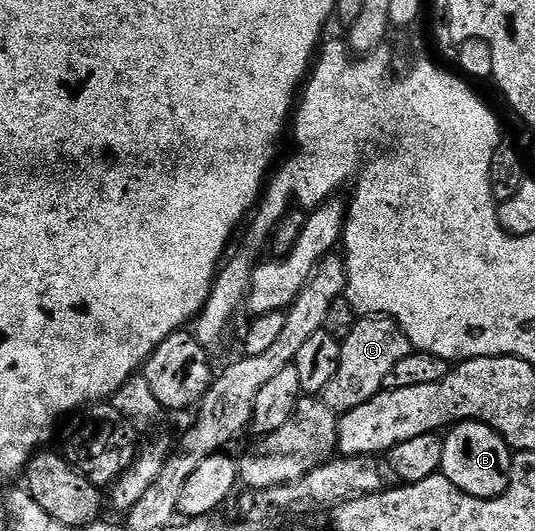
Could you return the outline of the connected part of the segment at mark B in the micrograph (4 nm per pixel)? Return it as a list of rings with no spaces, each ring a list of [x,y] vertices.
[[[458,422],[456,425],[449,427],[444,434],[444,456],[442,457],[442,470],[446,472],[454,472],[450,470],[458,470],[456,473],[456,481],[458,487],[460,487],[464,492],[468,492],[472,496],[477,498],[499,498],[501,494],[505,492],[510,483],[510,474],[514,471],[514,454],[511,451],[510,445],[508,445],[498,433],[492,428],[488,428],[484,424],[479,422]]]

